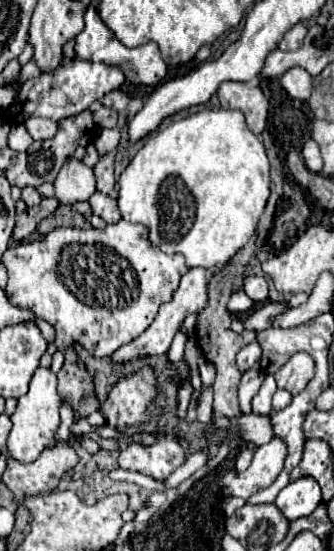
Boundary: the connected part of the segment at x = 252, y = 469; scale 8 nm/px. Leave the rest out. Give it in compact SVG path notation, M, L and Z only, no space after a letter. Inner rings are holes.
M274 437L270 443L256 449L254 459L246 471L228 471L220 481L222 497L242 497L248 499L260 489L266 489L282 471L282 461L286 457L286 445Z

